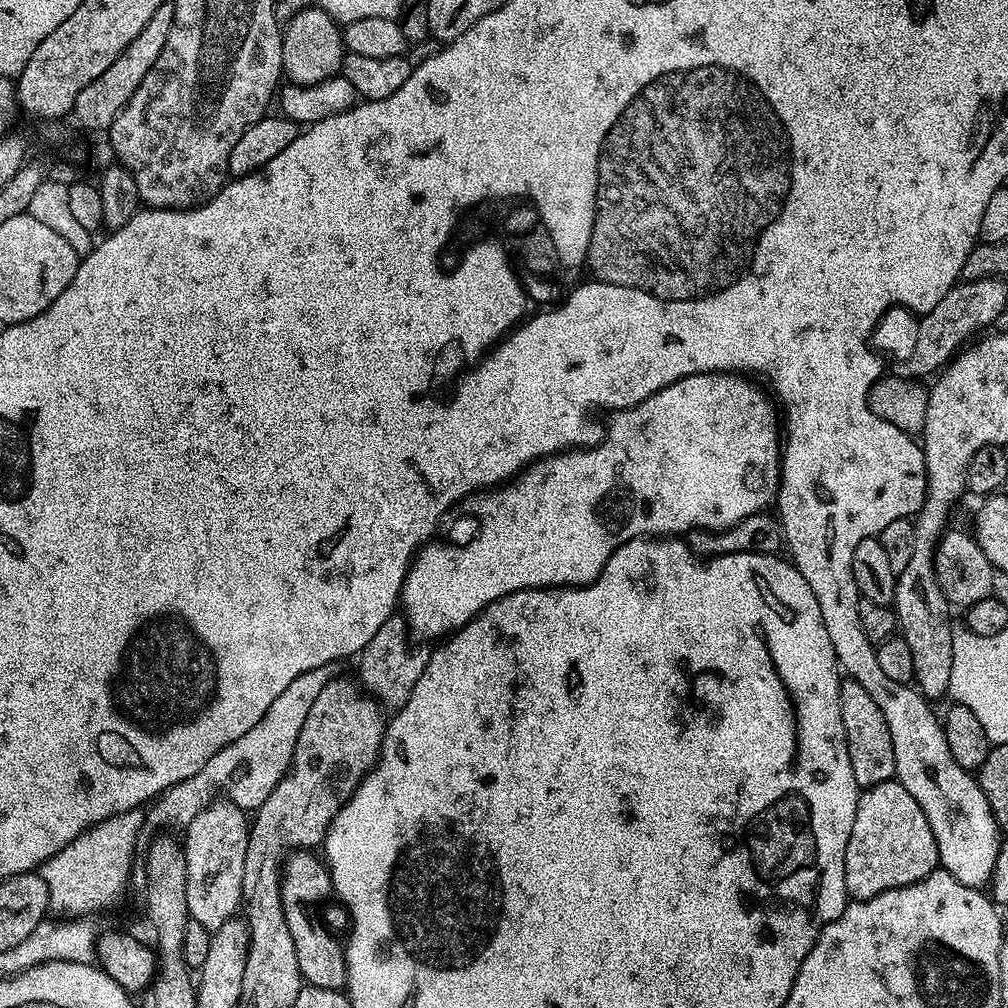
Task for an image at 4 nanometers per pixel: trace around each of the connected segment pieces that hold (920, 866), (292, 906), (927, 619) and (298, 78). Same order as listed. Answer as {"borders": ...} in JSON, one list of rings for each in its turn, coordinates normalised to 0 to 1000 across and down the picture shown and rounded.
{"borders":[[[[890,774],[860,781],[853,789],[839,839],[837,874],[845,893],[862,893],[880,882],[894,881],[932,860],[930,835],[918,806]]],[[[294,843],[283,852],[278,867],[278,886],[280,887],[280,903],[284,907],[284,919],[288,919],[288,931],[292,931],[292,946],[296,946],[296,962],[303,977],[311,976],[316,980],[340,981],[345,975],[345,955],[341,949],[342,938],[329,930],[329,925],[317,914],[313,900],[324,889],[330,888],[329,868],[325,866],[325,858],[313,844]]],[[[917,511],[904,513],[907,522],[907,550],[903,550],[903,558],[899,558],[899,562],[892,564],[889,572],[887,606],[892,626],[903,641],[903,649],[907,649],[908,682],[916,687],[918,691],[926,692],[925,690],[933,689],[936,691],[940,686],[946,619],[940,616],[942,600],[929,572],[927,551],[933,533],[941,523],[940,516],[937,512]]],[[[313,6],[289,13],[290,21],[281,25],[280,62],[282,75],[291,83],[314,83],[338,74],[343,49],[339,28],[327,14]]]]}

